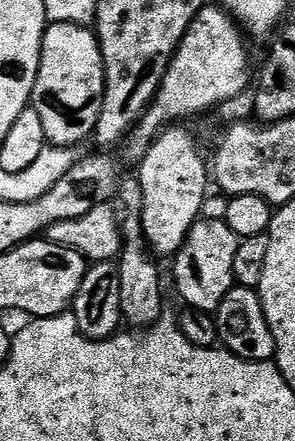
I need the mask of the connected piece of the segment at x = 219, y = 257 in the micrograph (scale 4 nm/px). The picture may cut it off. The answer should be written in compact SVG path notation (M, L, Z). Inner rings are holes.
M200 218L192 226L184 246L172 260L174 288L185 307L199 308L211 314L217 313L220 302L224 302L224 298L236 284L234 263L239 239L225 220Z

